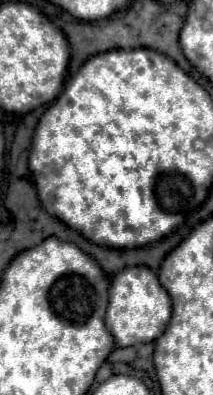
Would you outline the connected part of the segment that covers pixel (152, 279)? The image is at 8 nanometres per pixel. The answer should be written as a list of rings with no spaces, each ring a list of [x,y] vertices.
[[[146,266],[124,268],[112,278],[106,326],[108,326],[110,334],[116,338],[116,346],[126,348],[126,346],[134,346],[134,344],[154,342],[168,328],[170,314],[172,314],[170,296],[160,286],[158,276],[150,268],[146,268]]]

